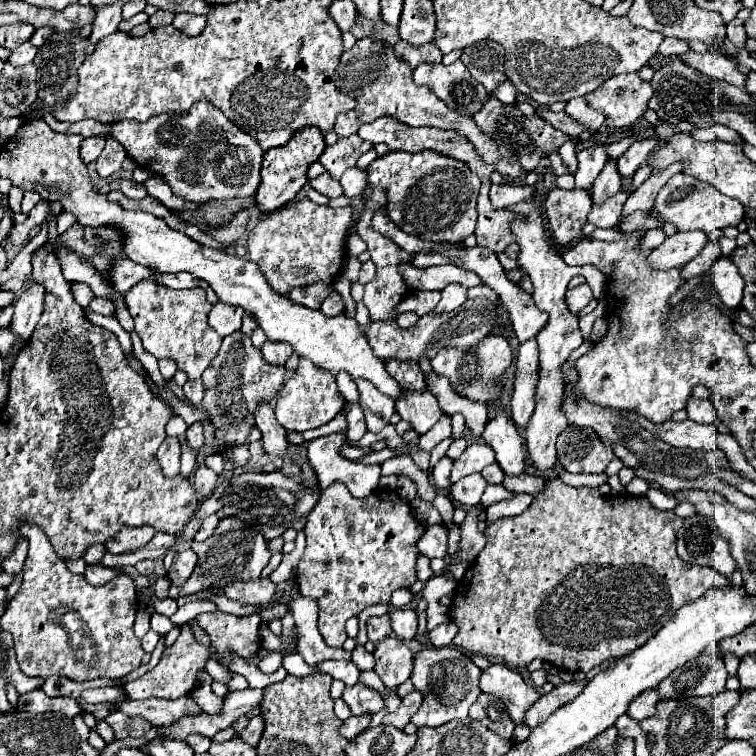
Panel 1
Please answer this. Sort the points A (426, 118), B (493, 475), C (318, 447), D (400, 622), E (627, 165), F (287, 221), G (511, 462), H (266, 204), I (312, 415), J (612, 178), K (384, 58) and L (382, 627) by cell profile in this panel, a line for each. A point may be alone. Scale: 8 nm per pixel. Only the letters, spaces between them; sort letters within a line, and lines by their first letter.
A K
B
C
D
E
F
G
H
I
J
L

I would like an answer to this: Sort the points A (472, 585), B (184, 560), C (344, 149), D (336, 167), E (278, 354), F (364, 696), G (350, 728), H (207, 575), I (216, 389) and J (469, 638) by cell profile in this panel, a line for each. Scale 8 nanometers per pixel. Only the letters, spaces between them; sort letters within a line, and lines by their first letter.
A J
B
C D
E
F
G
H
I

